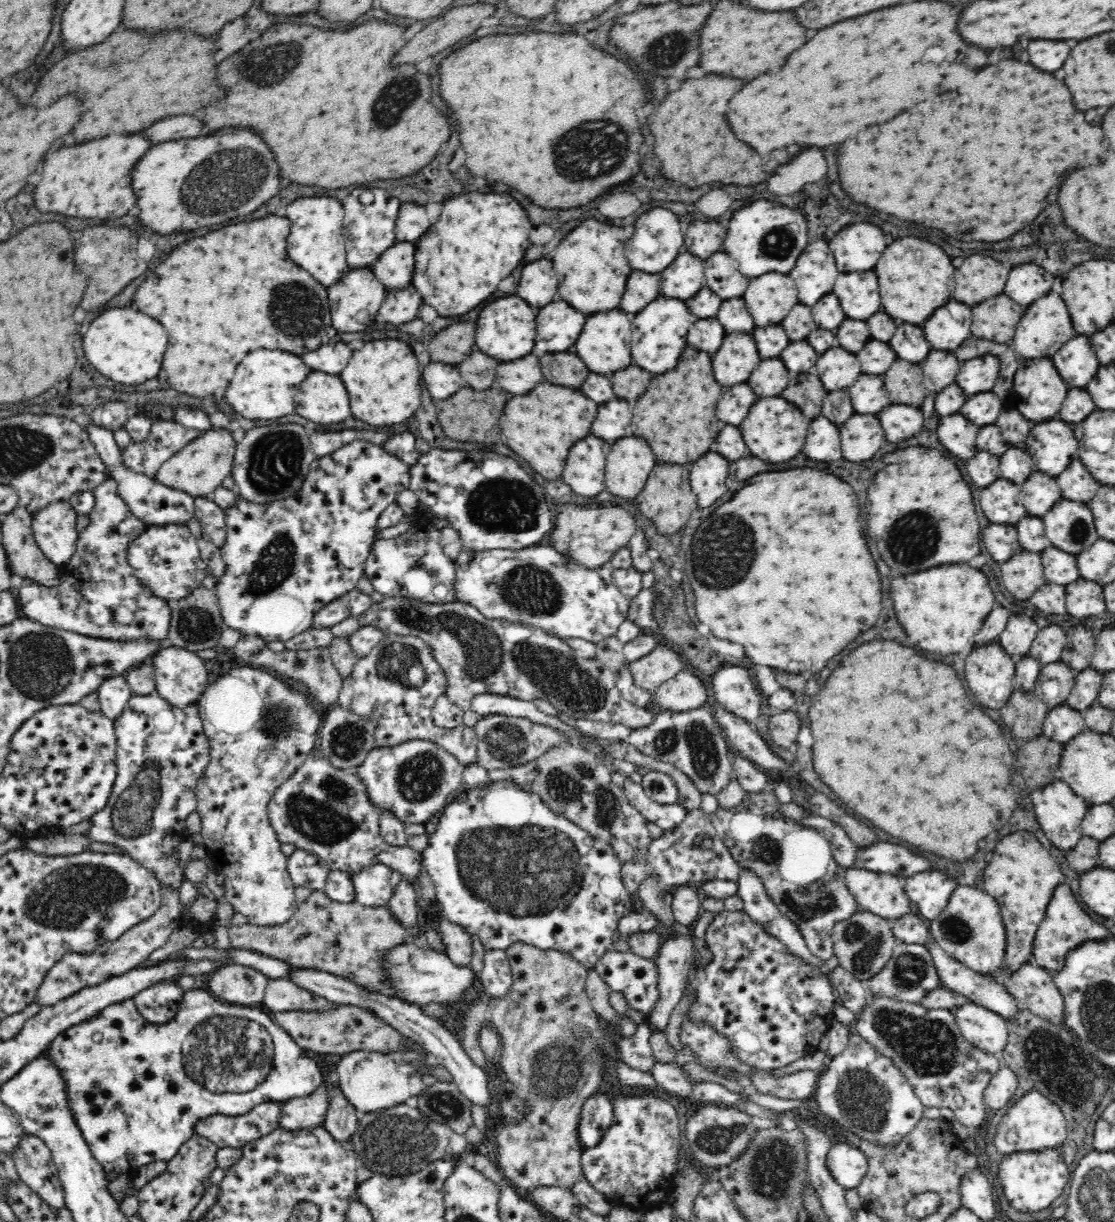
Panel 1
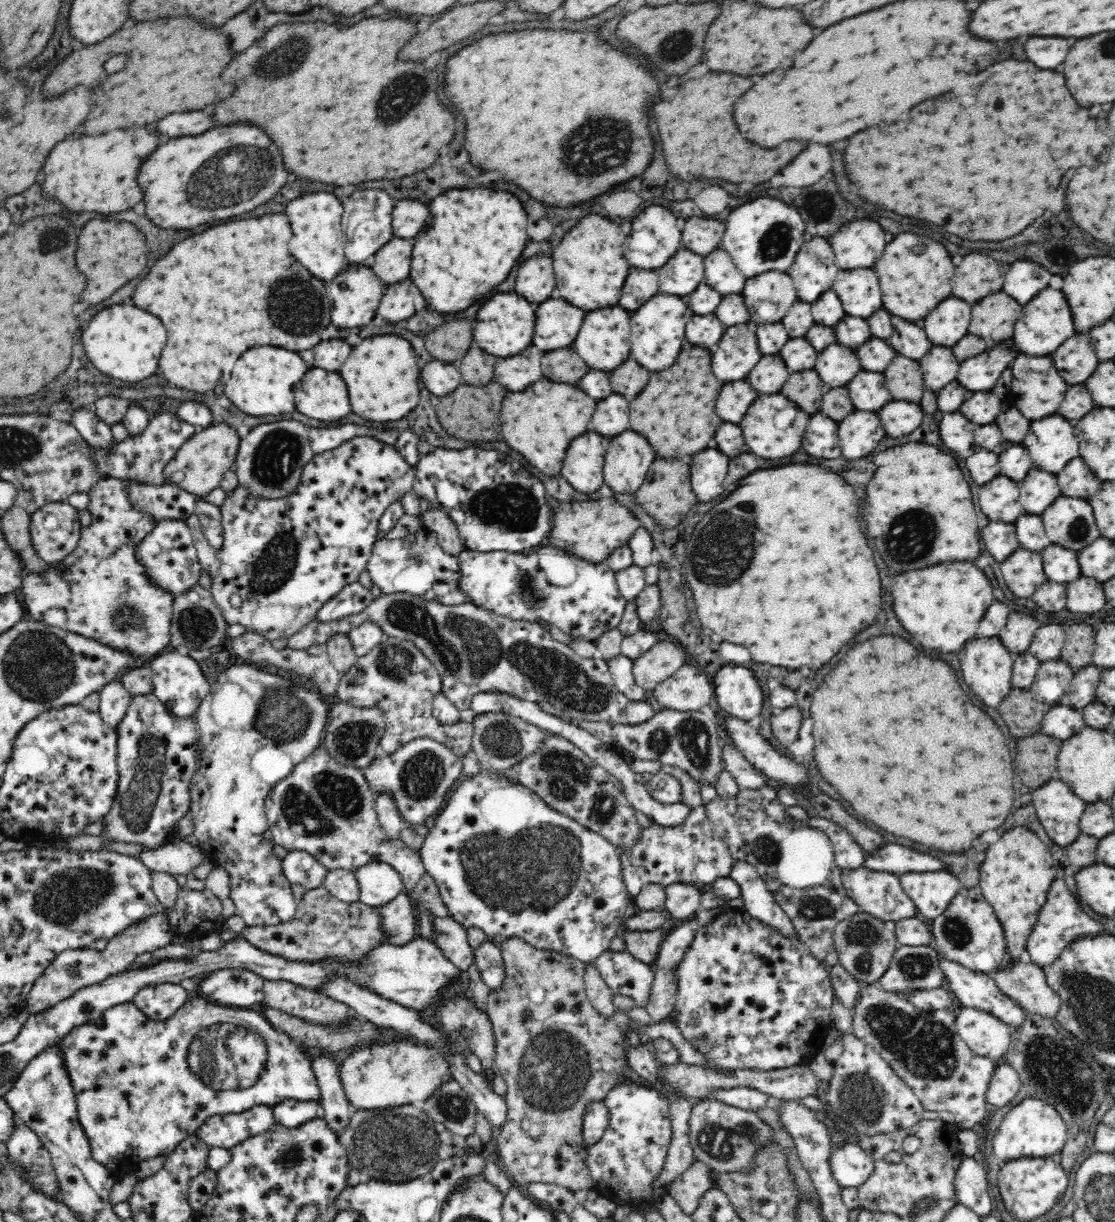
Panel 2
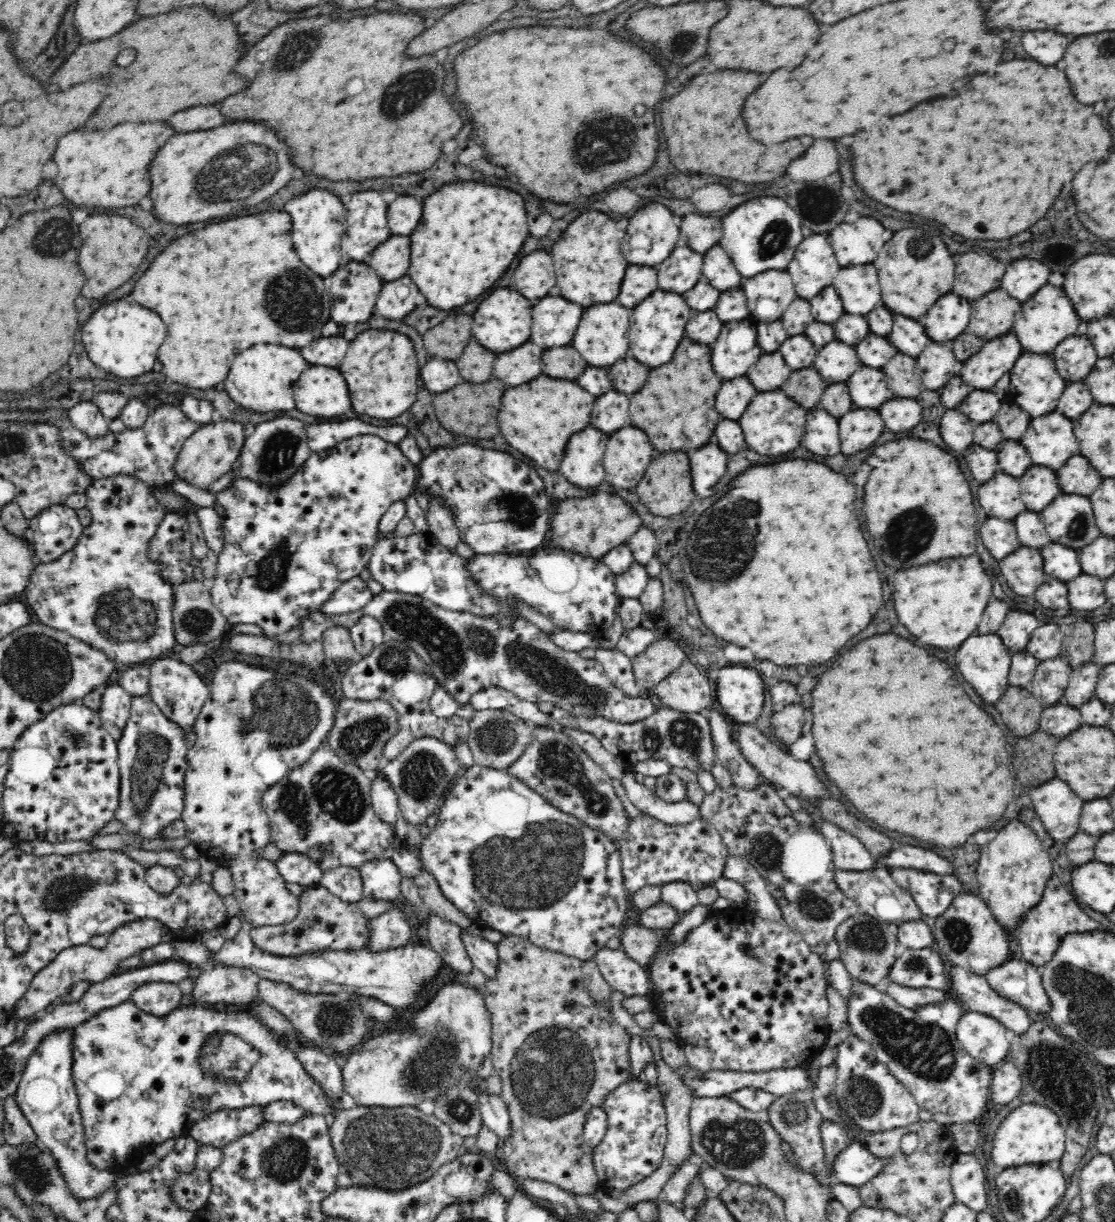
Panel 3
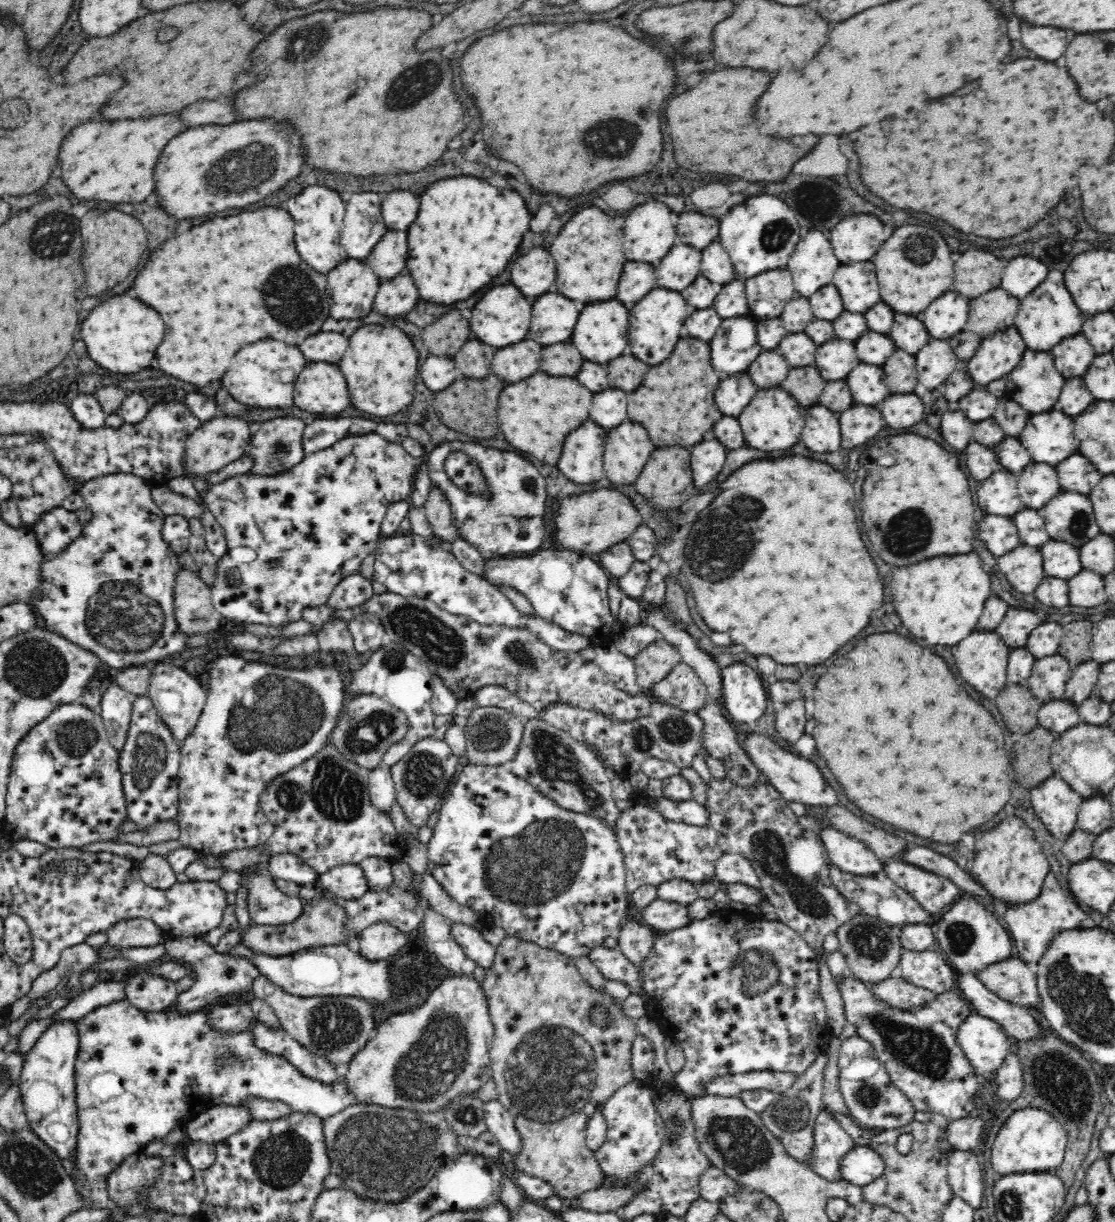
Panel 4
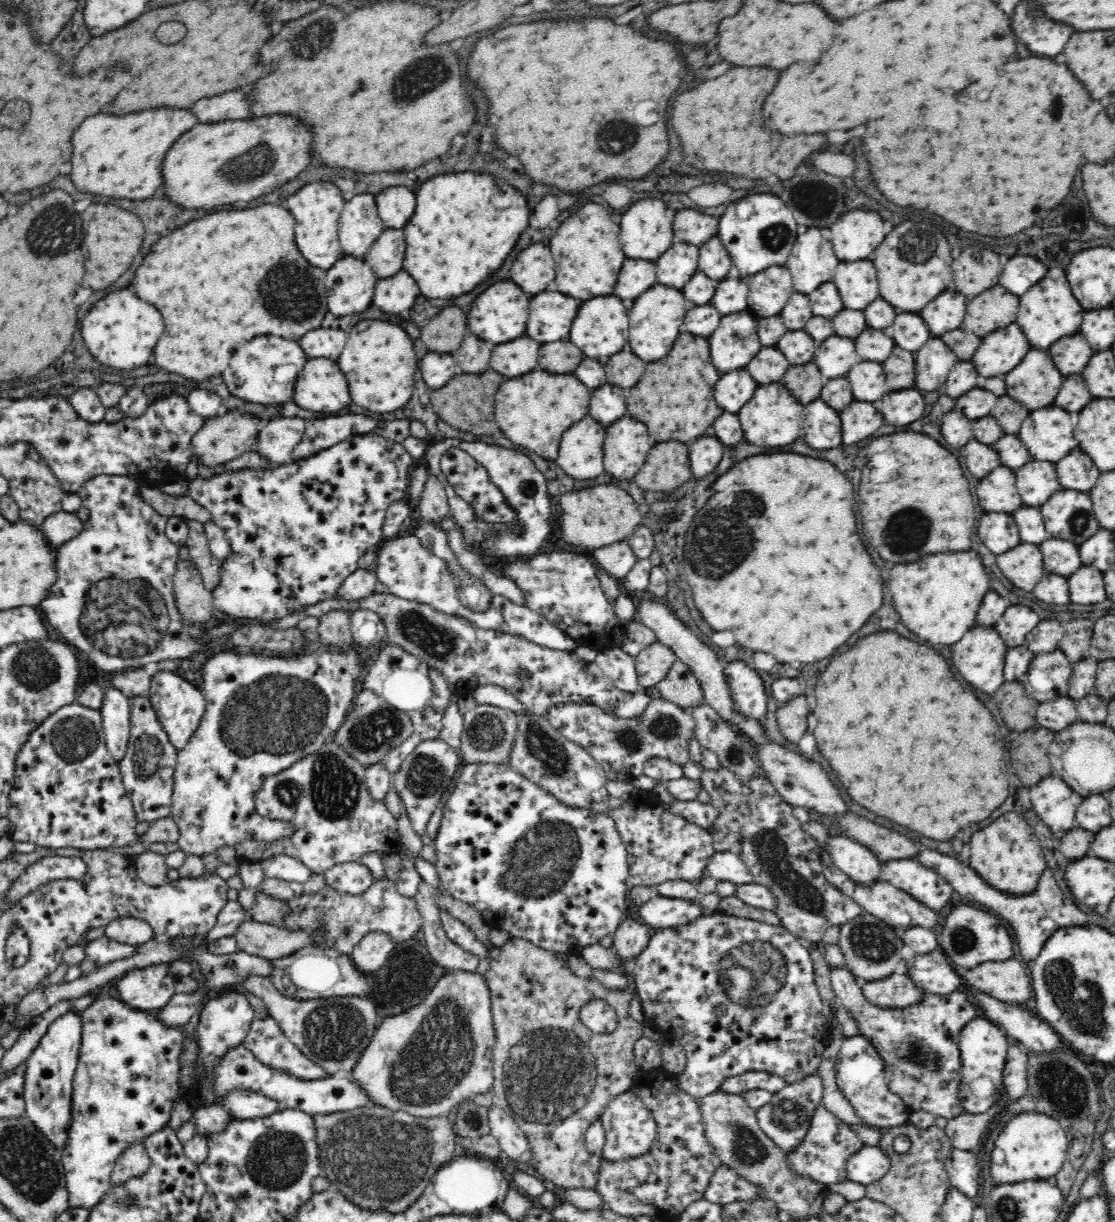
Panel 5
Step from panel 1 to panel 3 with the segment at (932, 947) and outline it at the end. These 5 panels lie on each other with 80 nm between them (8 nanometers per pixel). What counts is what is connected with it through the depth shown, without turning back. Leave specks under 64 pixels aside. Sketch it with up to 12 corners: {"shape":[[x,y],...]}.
{"shape":[[950,967],[952,988],[968,1011],[1024,1034],[1031,1015],[996,993],[984,975]]}

